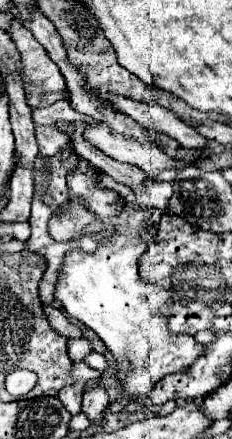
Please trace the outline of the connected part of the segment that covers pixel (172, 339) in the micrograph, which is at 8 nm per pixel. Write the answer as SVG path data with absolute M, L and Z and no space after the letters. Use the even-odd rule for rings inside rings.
M81 160L79 166L67 176L71 198L85 198L85 204L97 214L97 220L103 222L105 228L101 232L101 246L95 254L85 254L81 250L67 252L55 288L55 298L61 300L65 312L71 318L81 320L85 326L89 326L105 342L115 360L123 364L125 380L121 406L125 408L131 400L151 396L155 384L163 380L163 376L187 370L191 362L195 362L205 352L205 344L197 344L189 334L169 332L163 324L165 316L159 314L159 308L149 310L145 306L133 306L133 292L157 292L153 290L153 286L143 286L139 276L139 260L147 248L147 240L141 238L147 232L147 228L143 228L143 222L151 218L153 224L157 224L157 220L161 218L161 210L153 208L151 212L133 212L113 190L97 188L97 178L99 174L89 168L87 160ZM111 226L115 226L117 232L111 234ZM107 236L115 238L111 246L105 246ZM107 336L111 336L111 340L107 340Z

